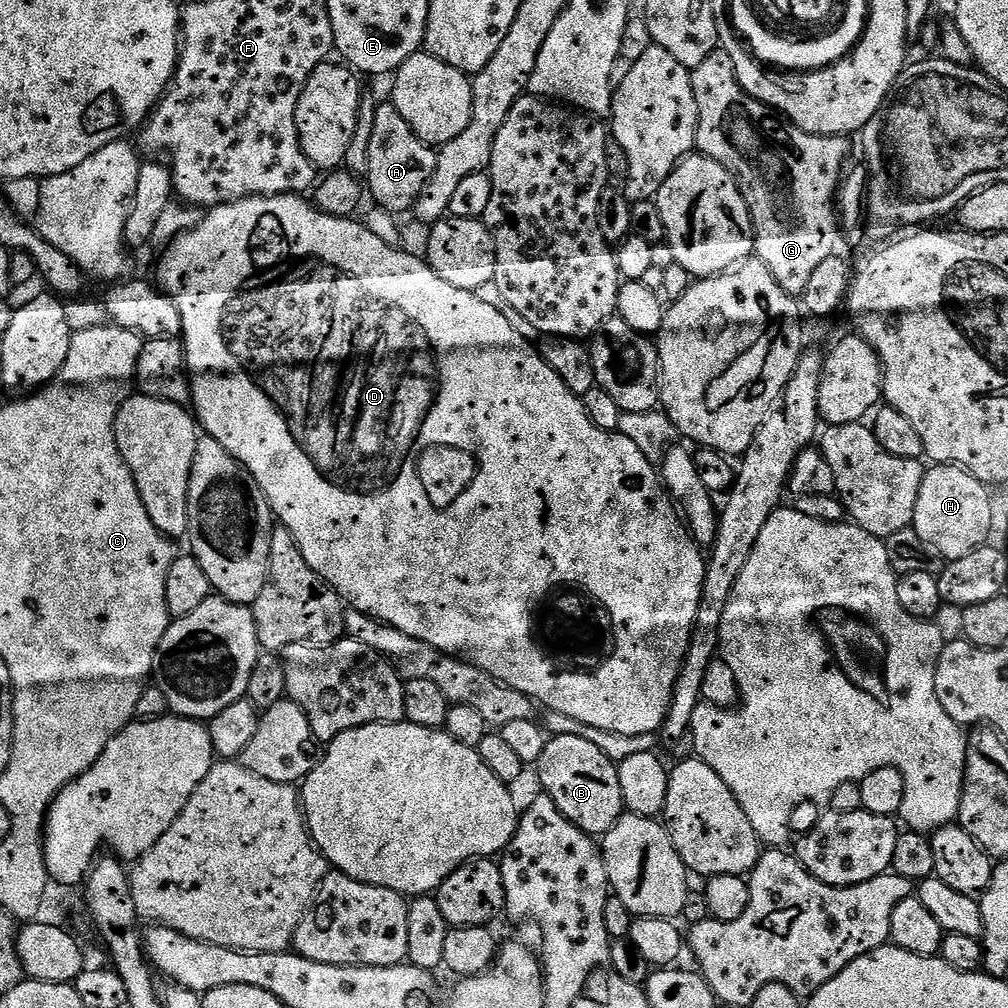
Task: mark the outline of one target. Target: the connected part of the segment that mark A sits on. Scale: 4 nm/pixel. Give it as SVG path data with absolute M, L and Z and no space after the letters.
M380 102L374 114L374 134L370 134L370 170L366 177L366 188L373 196L375 203L387 208L393 214L401 214L415 209L418 194L422 194L422 186L434 174L436 152L424 144L414 134L414 130L398 114L391 102Z

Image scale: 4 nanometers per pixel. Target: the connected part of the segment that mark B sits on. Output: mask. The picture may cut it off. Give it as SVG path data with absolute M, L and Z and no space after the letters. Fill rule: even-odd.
M569 734L552 736L534 772L540 775L543 795L552 799L570 823L593 838L603 838L625 815L617 761L598 750L593 742Z

